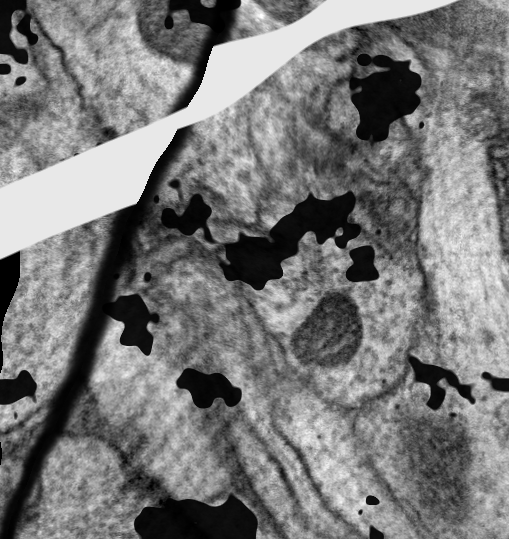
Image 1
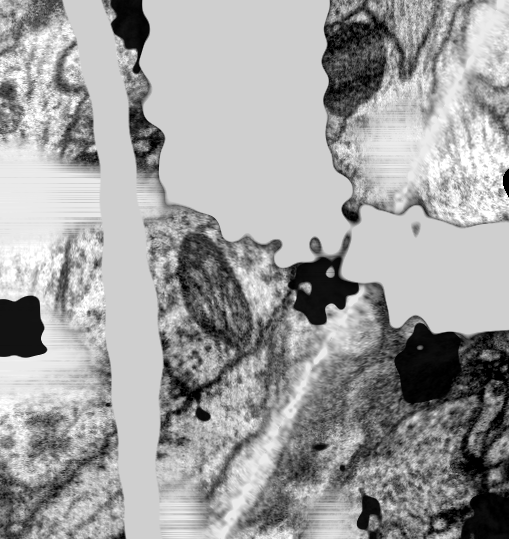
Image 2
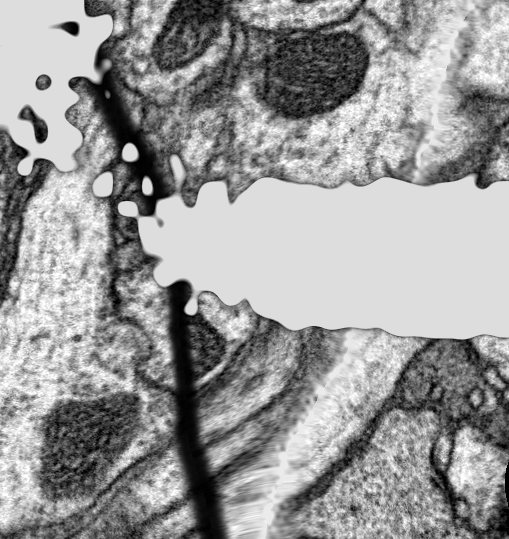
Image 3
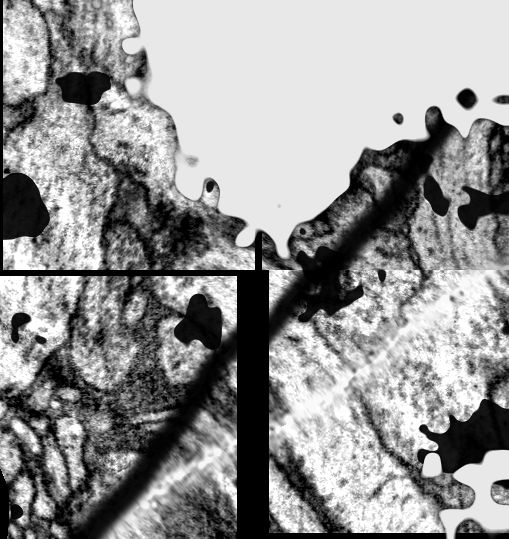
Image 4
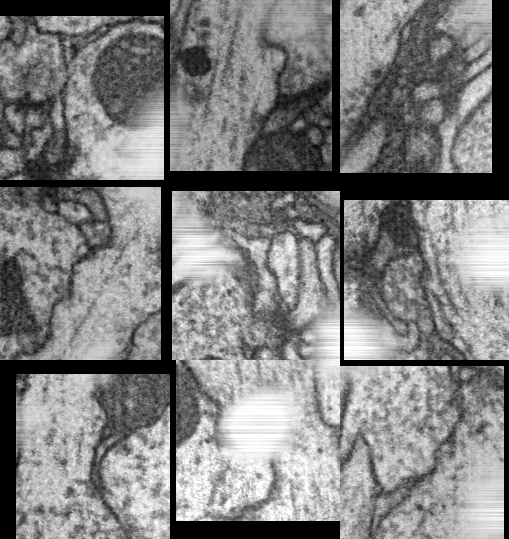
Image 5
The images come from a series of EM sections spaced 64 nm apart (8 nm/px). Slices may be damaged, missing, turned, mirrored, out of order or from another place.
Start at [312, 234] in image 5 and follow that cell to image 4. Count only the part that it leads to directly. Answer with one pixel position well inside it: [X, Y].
[39, 423]

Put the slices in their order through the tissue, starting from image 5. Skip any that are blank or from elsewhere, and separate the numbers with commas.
5, 4, 2, 1, 3

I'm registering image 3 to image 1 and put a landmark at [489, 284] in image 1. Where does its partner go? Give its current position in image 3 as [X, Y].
[32, 298]

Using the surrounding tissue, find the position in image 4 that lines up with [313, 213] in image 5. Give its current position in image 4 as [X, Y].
[32, 402]

